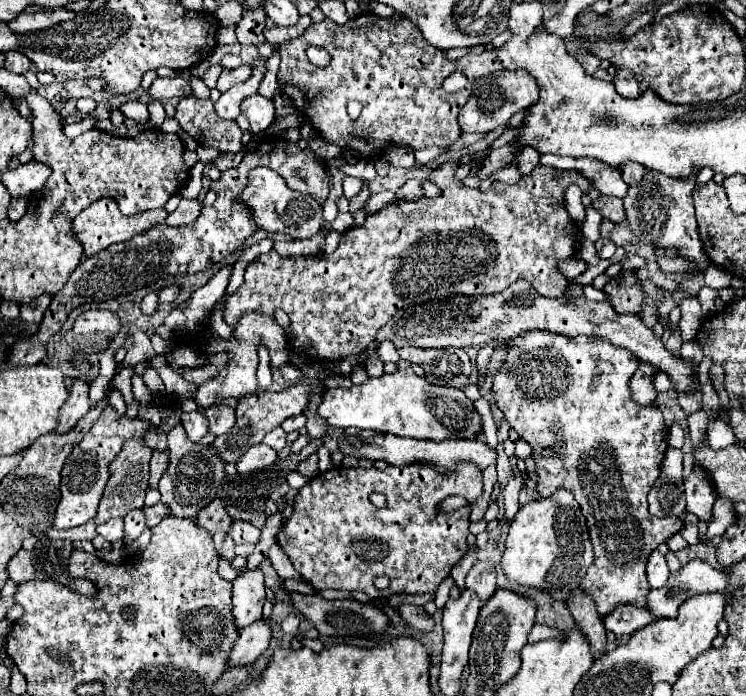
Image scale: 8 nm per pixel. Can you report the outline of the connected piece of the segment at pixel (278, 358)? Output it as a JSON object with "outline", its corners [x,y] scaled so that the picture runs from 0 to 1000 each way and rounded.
{"outline":[[[340,448],[327,451],[327,457],[314,471],[314,486],[308,491],[292,486],[292,481],[283,474],[275,474],[272,484],[272,503],[276,509],[303,504],[306,506],[306,523],[292,534],[290,543],[273,549],[263,560],[260,575],[268,586],[287,583],[287,580],[292,580],[303,572],[327,572],[327,569],[335,569],[346,560],[346,546],[343,546],[343,526],[346,526],[343,500],[346,500],[346,494],[354,494],[361,501],[362,523],[366,527],[377,529],[387,519],[386,489],[381,474],[370,466],[367,457],[359,457],[359,454],[351,454],[351,451],[340,451]]]}

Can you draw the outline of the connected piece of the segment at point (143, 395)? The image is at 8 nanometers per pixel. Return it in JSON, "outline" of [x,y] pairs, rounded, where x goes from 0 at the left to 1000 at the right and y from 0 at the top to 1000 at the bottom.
{"outline":[[[185,537],[177,540],[177,563],[180,563],[180,569],[182,569],[190,580],[198,580],[198,578],[201,578],[201,560],[198,560],[198,555],[190,549],[190,540],[185,540]]]}

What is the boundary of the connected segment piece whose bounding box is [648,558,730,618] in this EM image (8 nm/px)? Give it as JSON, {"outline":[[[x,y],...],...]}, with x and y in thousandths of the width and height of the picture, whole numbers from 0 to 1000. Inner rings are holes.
{"outline":[[[930,802],[930,805],[925,805],[920,813],[914,813],[909,822],[898,825],[895,842],[890,842],[887,848],[879,848],[879,845],[871,848],[871,853],[869,853],[869,876],[871,876],[879,888],[906,888],[909,871],[912,871],[914,865],[920,865],[922,859],[936,856],[936,853],[968,851],[968,848],[973,848],[976,839],[979,839],[976,819],[960,819],[960,816],[954,816],[949,807]]]}

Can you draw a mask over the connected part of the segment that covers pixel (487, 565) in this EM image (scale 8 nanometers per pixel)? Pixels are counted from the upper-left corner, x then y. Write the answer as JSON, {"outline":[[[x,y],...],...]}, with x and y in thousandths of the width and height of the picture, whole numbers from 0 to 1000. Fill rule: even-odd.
{"outline":[[[638,807],[625,828],[625,845],[635,848],[646,865],[665,851],[665,816],[660,807]]]}

